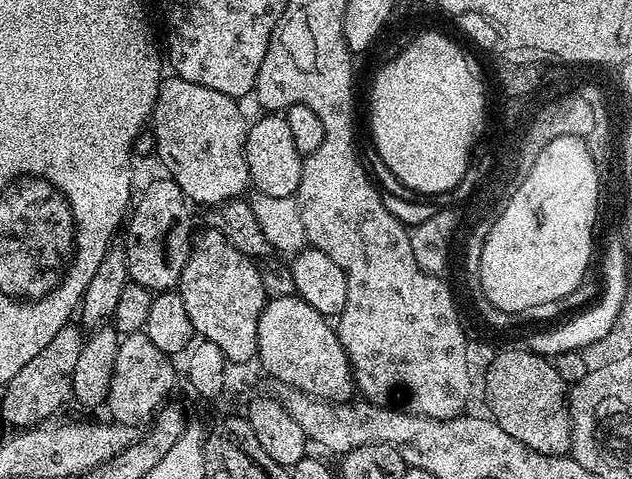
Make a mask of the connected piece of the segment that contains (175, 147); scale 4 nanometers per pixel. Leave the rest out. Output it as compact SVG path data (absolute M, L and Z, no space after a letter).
M172 74L161 83L158 90L158 98L154 102L154 110L150 117L150 131L155 140L155 155L158 156L166 166L174 183L177 183L185 196L193 205L204 204L203 206L213 206L226 203L228 200L235 200L245 195L244 191L249 191L250 181L248 178L248 167L246 166L246 154L244 153L244 143L248 133L249 121L244 120L244 112L239 108L237 101L226 94L218 94L218 90L210 90L206 86L198 86L198 82L186 82L181 76Z

